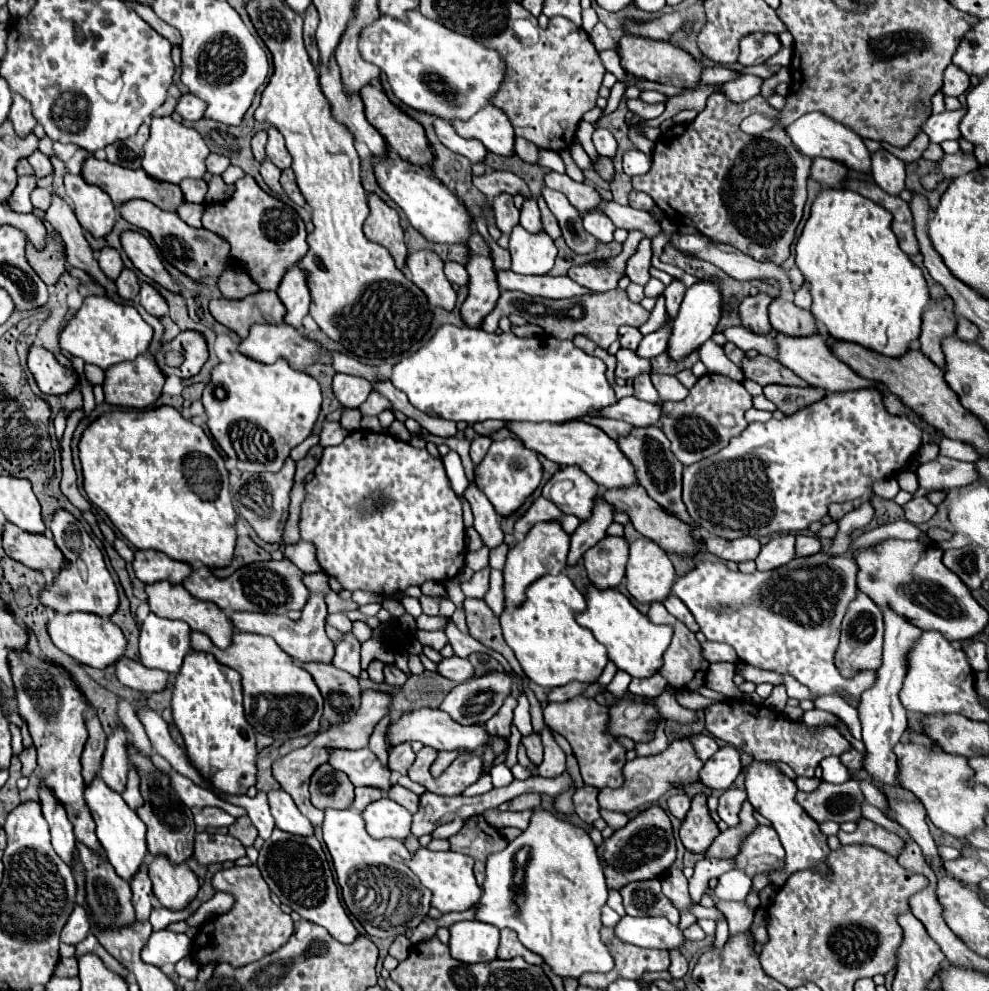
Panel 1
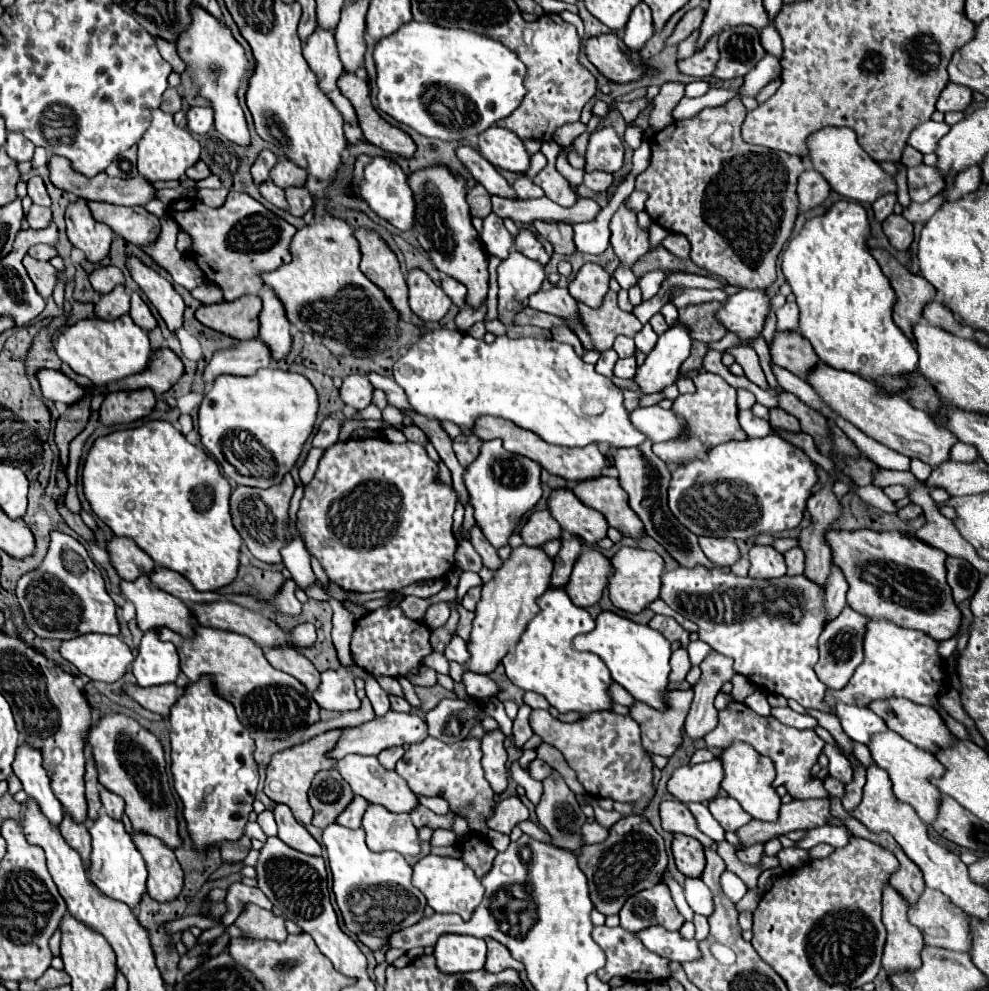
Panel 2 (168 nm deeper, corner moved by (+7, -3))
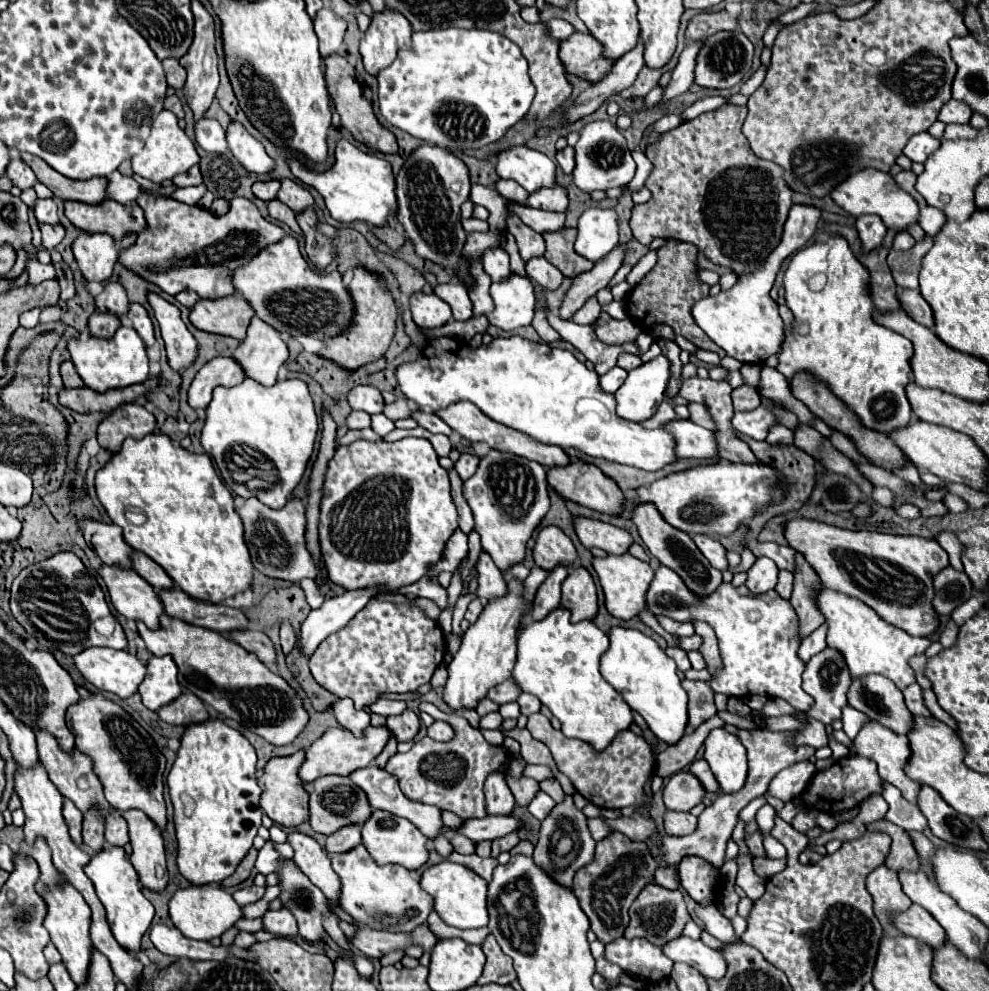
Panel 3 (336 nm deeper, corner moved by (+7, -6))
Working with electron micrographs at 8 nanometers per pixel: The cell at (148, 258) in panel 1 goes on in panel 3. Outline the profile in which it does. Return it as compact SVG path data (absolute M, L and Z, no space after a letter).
M148 293L148 303L160 323L162 339L166 343L168 361L174 371L182 371L196 359L196 339L180 319L180 309L158 293Z

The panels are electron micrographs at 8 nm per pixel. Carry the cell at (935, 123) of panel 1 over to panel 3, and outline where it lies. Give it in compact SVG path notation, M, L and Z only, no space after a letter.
M922 131L922 133L916 133L910 137L908 145L904 147L904 155L910 157L912 161L924 163L938 147L940 147L940 139L932 137L928 131Z

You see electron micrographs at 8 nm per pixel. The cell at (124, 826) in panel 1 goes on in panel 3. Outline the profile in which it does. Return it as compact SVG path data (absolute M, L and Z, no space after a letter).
M106 845L102 851L98 851L90 863L84 867L86 875L92 879L96 893L102 901L102 905L106 907L106 919L110 923L112 935L116 937L116 941L138 953L140 951L140 939L142 935L148 931L152 917L154 917L154 907L152 903L142 895L140 889L140 881L138 881L138 873L130 861L130 855L124 851L124 847L116 847L116 845Z

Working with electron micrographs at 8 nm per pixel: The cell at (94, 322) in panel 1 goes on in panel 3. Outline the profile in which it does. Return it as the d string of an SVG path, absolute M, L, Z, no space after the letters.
M122 325L114 337L104 339L104 337L76 337L68 341L68 351L70 359L82 377L84 385L96 391L106 391L106 389L116 389L116 387L128 387L134 383L144 383L148 379L150 371L150 361L146 355L146 345L142 337L132 329Z

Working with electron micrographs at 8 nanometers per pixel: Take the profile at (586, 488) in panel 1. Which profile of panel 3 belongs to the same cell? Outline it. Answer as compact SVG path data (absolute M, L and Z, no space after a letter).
M574 517L574 531L586 549L598 547L610 555L622 555L632 545L632 537L628 531L598 519Z

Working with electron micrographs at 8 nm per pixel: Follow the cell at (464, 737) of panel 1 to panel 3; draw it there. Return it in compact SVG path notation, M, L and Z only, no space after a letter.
M370 725L362 737L356 737L352 731L344 727L330 727L318 741L314 741L306 749L306 761L300 767L300 777L306 785L310 785L316 777L322 777L322 775L348 775L354 769L368 767L378 757L378 753L382 753L390 737L394 737L394 733L386 725L384 727Z

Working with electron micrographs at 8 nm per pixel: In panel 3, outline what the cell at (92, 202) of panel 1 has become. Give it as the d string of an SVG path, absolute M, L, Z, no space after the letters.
M78 231L78 237L72 243L72 251L82 275L88 281L108 279L118 259L114 239L108 233Z

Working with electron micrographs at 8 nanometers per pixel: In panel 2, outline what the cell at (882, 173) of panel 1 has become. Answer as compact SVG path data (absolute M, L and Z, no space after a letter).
M886 194L882 198L878 198L874 204L872 204L872 210L874 210L874 218L878 222L884 222L890 214L892 214L892 208L896 204L896 196L894 194Z

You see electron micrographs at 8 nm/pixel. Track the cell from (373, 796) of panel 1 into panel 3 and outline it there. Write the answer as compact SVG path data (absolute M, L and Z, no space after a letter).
M350 823L350 825L344 825L342 829L334 831L332 835L328 835L326 851L328 853L344 853L346 849L350 849L358 843L360 843L360 823Z

